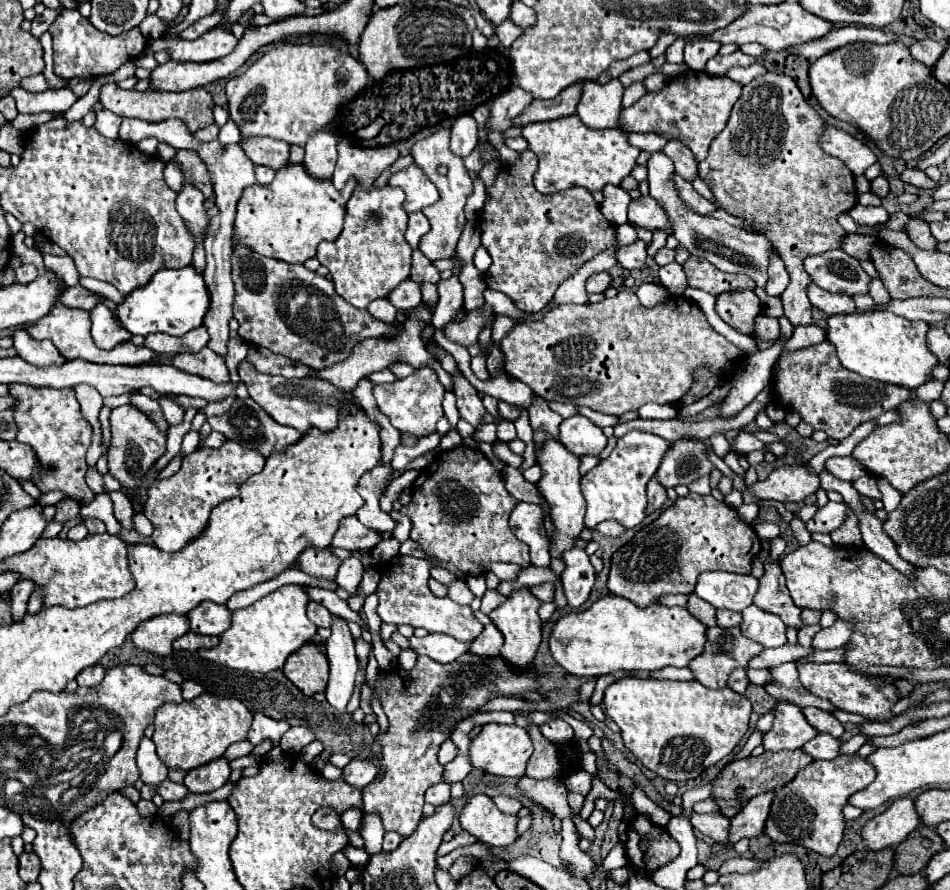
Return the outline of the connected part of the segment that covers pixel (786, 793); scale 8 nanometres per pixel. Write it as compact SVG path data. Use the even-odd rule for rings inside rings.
M857 754L837 756L835 760L813 760L789 784L775 792L765 834L773 842L801 844L821 856L833 856L843 840L843 806L849 796L875 780L875 768Z

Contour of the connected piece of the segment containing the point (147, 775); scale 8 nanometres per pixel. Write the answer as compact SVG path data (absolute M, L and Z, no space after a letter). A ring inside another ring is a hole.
M143 738L141 744L139 744L137 766L139 766L139 772L141 772L141 780L145 784L157 786L167 778L167 768L159 760L159 756L155 752L155 744L149 738Z

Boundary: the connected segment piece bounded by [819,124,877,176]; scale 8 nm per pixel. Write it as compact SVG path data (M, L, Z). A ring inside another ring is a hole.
M825 124L821 138L819 138L819 144L827 154L845 162L845 166L855 176L861 176L871 164L877 162L877 156L861 140L849 136L847 132L843 132L835 126Z

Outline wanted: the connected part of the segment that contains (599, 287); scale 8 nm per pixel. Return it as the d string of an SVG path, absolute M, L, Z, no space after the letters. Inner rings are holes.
M597 272L587 280L587 292L599 292L603 294L607 290L611 282L611 274L609 272Z

